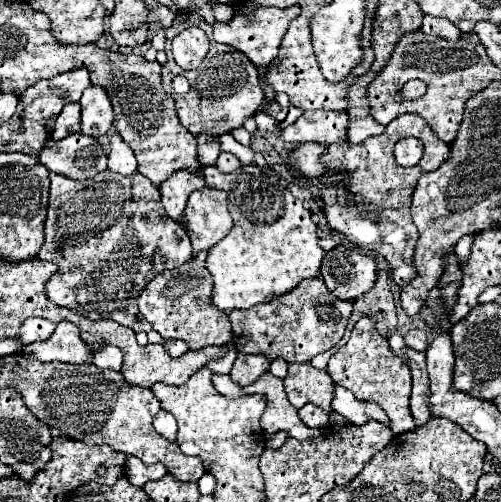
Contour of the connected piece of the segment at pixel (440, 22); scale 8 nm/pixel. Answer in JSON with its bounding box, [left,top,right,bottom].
[422,16,462,40]

